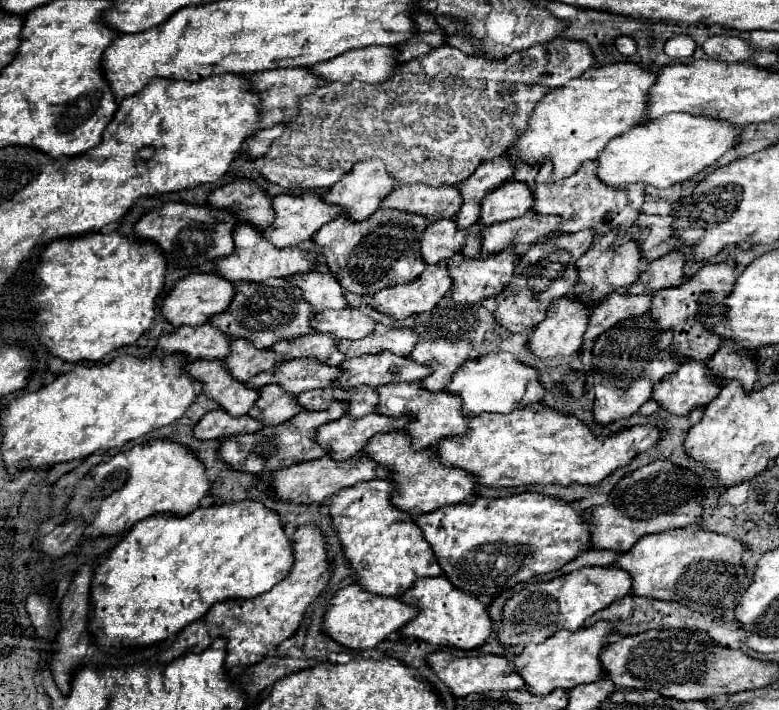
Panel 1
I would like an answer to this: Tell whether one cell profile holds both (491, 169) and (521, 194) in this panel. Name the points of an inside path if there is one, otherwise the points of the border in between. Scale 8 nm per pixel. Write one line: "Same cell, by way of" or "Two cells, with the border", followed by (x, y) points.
Two cells, with the border (477, 226), (482, 198), (488, 192), (496, 190), (498, 186), (513, 181)

